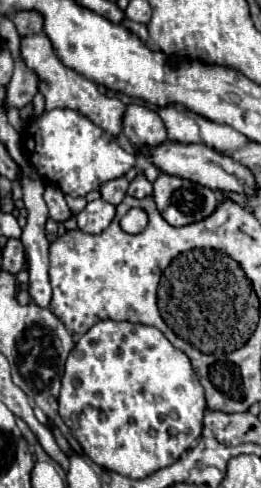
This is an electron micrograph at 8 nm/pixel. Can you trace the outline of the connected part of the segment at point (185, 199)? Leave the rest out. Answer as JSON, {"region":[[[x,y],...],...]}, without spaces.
{"region":[[[159,171],[157,181],[153,183],[153,199],[161,217],[173,225],[183,227],[207,219],[219,205],[215,191],[205,189],[193,181],[167,175]]]}

